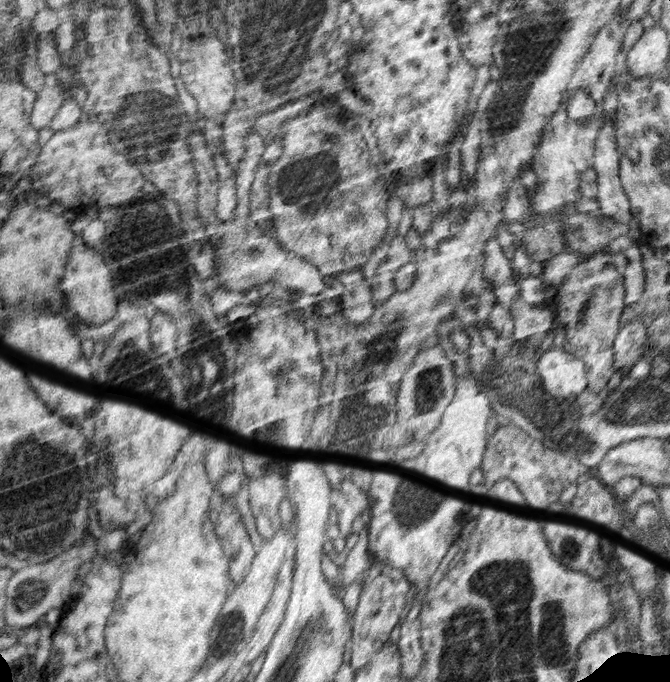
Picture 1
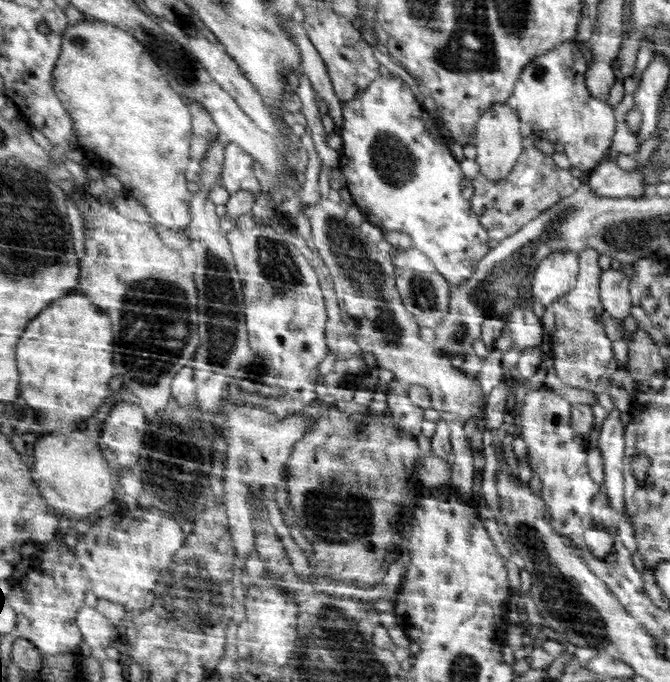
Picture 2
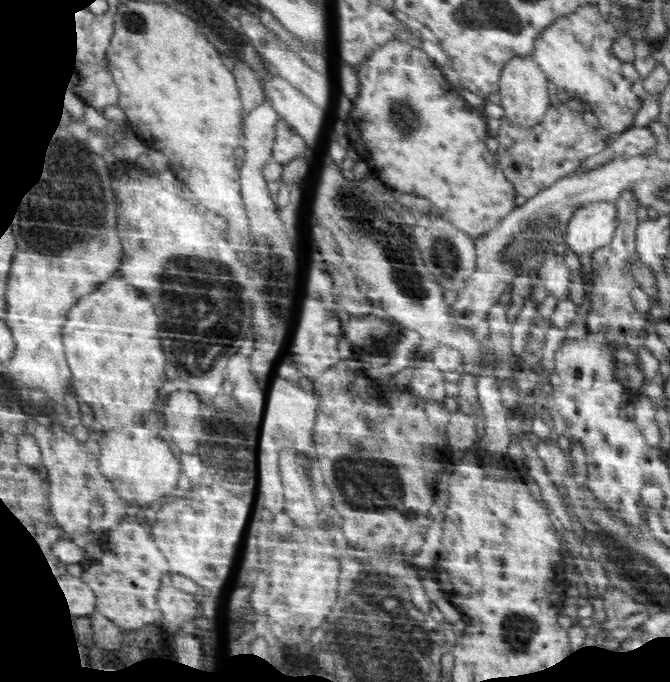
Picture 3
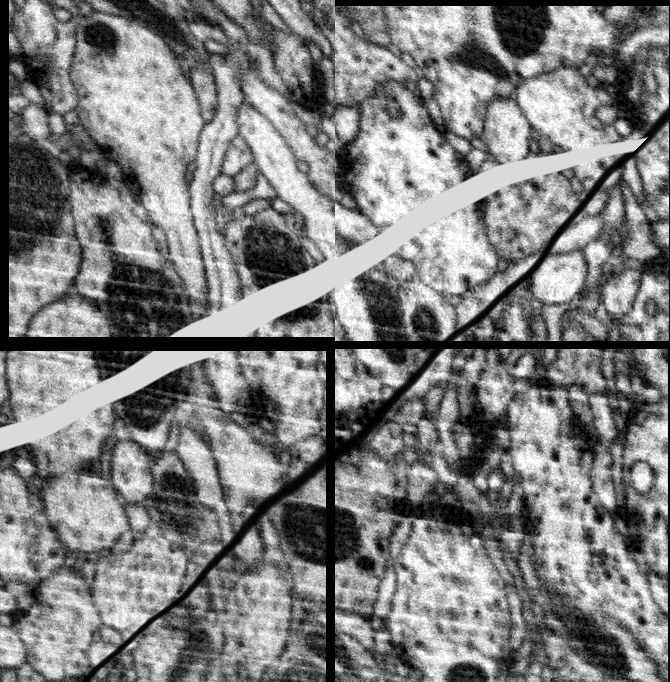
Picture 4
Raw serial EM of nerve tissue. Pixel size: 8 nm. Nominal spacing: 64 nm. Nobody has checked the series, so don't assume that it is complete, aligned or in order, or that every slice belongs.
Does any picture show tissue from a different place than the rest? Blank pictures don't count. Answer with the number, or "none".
none

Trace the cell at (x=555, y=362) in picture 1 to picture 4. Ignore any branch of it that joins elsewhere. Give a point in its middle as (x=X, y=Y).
(x=559, y=277)

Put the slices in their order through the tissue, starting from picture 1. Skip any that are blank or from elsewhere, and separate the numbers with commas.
1, 2, 3, 4

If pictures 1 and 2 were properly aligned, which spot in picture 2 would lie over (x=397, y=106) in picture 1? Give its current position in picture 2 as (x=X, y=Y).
(x=436, y=559)

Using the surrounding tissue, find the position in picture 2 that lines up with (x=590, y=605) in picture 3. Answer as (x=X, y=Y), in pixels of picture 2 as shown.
(x=532, y=645)

